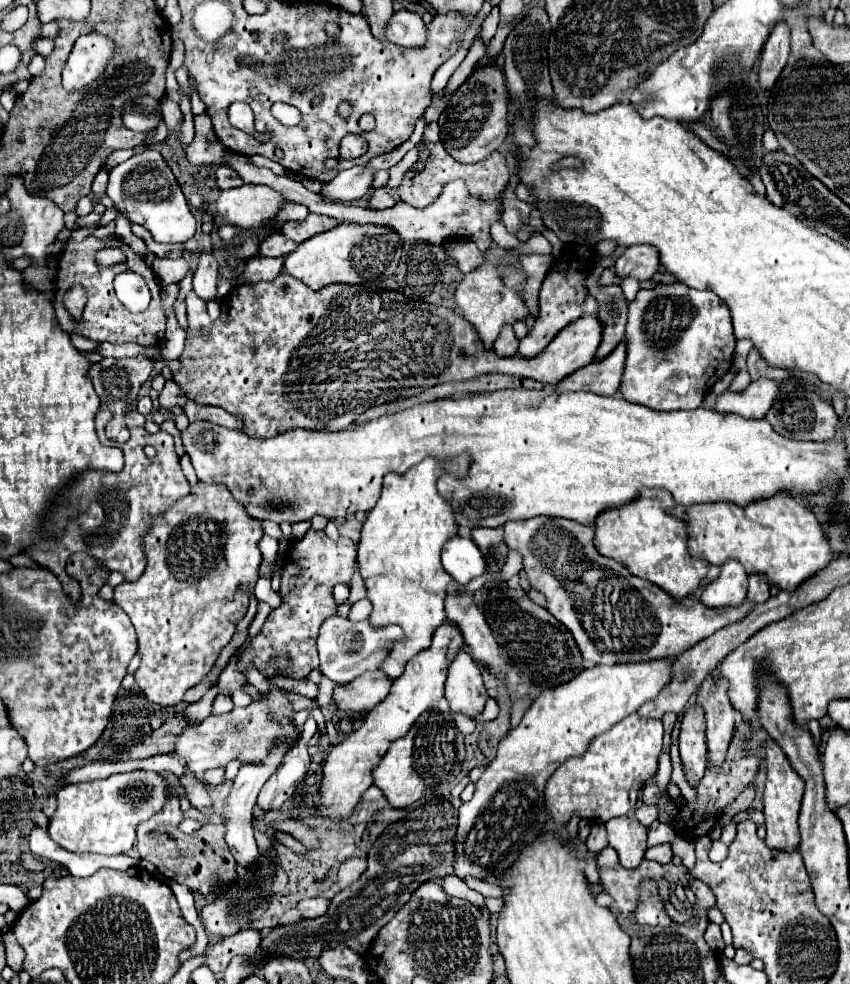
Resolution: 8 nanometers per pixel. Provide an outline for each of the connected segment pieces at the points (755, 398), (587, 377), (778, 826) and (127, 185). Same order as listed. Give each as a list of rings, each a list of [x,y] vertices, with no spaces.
[[[757,379],[749,383],[749,387],[741,393],[725,391],[719,399],[715,409],[719,413],[735,413],[745,419],[763,419],[773,401],[779,397],[779,383],[773,379]]]
[[[625,341],[601,363],[591,363],[565,377],[555,391],[591,391],[597,395],[613,395],[619,389],[625,365]]]
[[[777,743],[767,747],[765,765],[767,770],[765,793],[763,793],[763,805],[765,805],[763,813],[765,813],[765,827],[767,827],[765,843],[769,843],[769,847],[775,847],[775,849],[787,849],[787,851],[797,849],[799,845],[797,817],[799,817],[799,807],[803,797],[803,779],[791,767],[789,759],[785,757],[783,749]]]
[[[147,149],[147,151],[139,153],[139,155],[133,155],[125,163],[117,165],[115,169],[111,169],[109,171],[107,197],[113,199],[115,209],[121,211],[129,221],[147,227],[157,243],[183,243],[183,241],[187,241],[189,237],[195,235],[195,217],[193,217],[193,213],[191,213],[183,193],[181,193],[181,187],[179,187],[177,179],[173,177],[171,169],[167,167],[167,163],[165,163],[165,159],[161,157],[159,151]]]

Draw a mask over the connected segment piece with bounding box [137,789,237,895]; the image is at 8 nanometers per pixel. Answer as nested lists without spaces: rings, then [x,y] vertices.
[[[169,789],[169,799],[165,803],[165,809],[161,809],[161,813],[153,813],[153,817],[137,825],[139,855],[149,863],[153,863],[167,879],[187,885],[189,889],[199,891],[203,895],[219,893],[221,887],[237,879],[237,873],[235,873],[237,863],[229,847],[225,845],[223,823],[207,823],[189,835],[177,829],[177,823],[181,819],[183,819],[183,813],[179,809],[179,795],[173,789]]]

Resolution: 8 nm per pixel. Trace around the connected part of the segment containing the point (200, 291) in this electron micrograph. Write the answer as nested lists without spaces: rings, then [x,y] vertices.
[[[211,253],[201,255],[199,265],[195,269],[195,277],[193,277],[193,291],[203,299],[203,301],[211,301],[215,299],[217,293],[217,261]]]

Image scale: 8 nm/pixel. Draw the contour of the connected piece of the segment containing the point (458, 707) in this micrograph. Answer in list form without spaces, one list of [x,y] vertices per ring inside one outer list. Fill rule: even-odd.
[[[463,649],[455,655],[453,663],[449,665],[445,681],[445,699],[449,701],[451,711],[469,717],[477,717],[487,701],[481,669]]]

